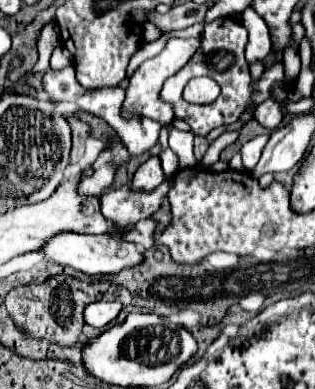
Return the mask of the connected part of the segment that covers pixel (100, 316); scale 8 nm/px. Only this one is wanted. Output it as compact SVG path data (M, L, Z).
M94 302L84 310L84 320L94 328L104 328L118 318L120 310L122 310L120 302Z

